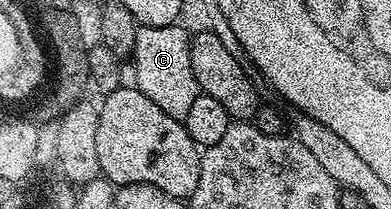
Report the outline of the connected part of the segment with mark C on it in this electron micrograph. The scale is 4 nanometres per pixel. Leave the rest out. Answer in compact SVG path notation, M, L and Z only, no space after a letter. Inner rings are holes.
M180 23L150 27L149 25L137 28L136 46L131 55L136 61L135 88L146 95L146 99L154 99L166 115L183 119L194 104L194 99L201 94L200 84L194 75L192 66L192 42L189 30Z

